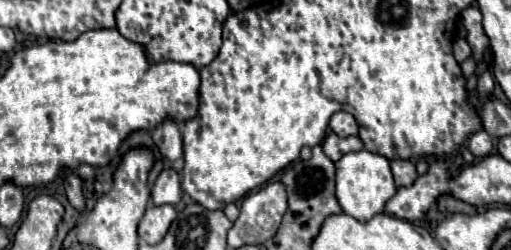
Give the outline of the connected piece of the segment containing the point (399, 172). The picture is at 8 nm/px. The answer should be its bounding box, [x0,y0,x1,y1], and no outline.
[390,161,416,187]

